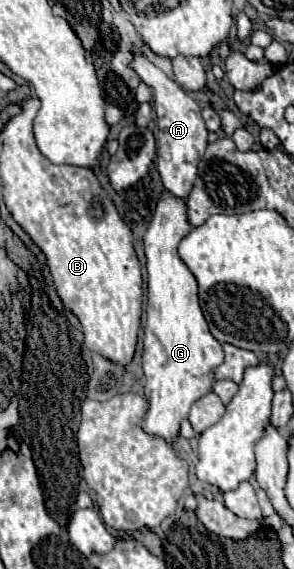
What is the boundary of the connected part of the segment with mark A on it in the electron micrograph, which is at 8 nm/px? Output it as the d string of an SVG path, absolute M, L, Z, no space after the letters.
M134 55L132 69L142 77L146 85L154 89L154 111L158 117L158 171L162 177L162 185L176 197L186 199L192 183L196 179L196 167L202 159L208 145L208 129L202 117L202 109L194 99L190 99L174 79L164 75L158 67L154 67L144 55Z

